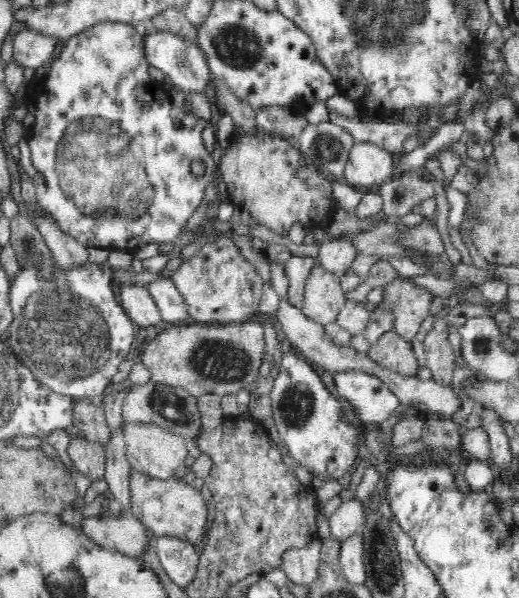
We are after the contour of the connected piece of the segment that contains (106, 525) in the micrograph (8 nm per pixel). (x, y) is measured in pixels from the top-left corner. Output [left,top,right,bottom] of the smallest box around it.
[80,516,148,557]

